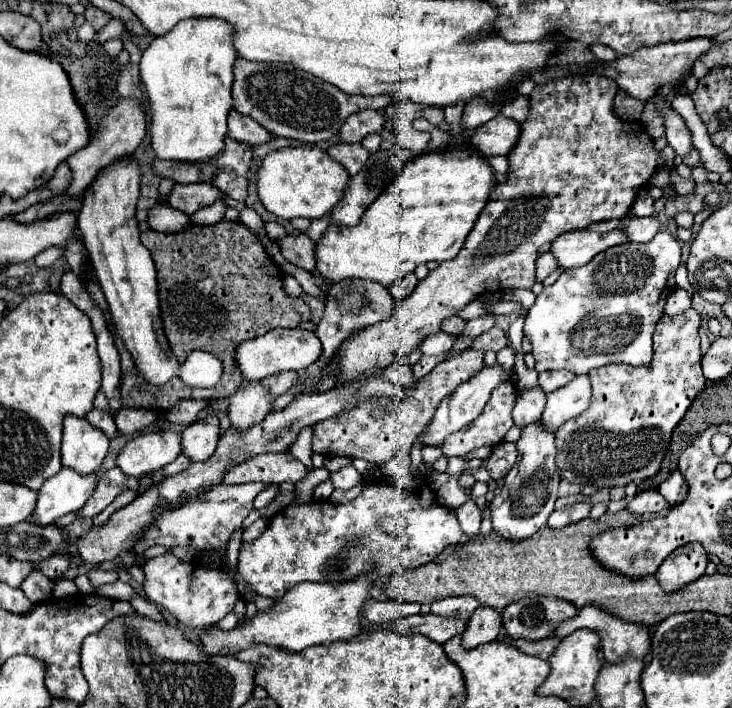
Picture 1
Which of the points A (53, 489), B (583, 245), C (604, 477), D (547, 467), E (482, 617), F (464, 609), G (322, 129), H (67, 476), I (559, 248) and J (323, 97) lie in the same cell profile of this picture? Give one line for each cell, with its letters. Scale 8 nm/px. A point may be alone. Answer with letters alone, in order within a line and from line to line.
A H
B I
C
D
E
F
G J

